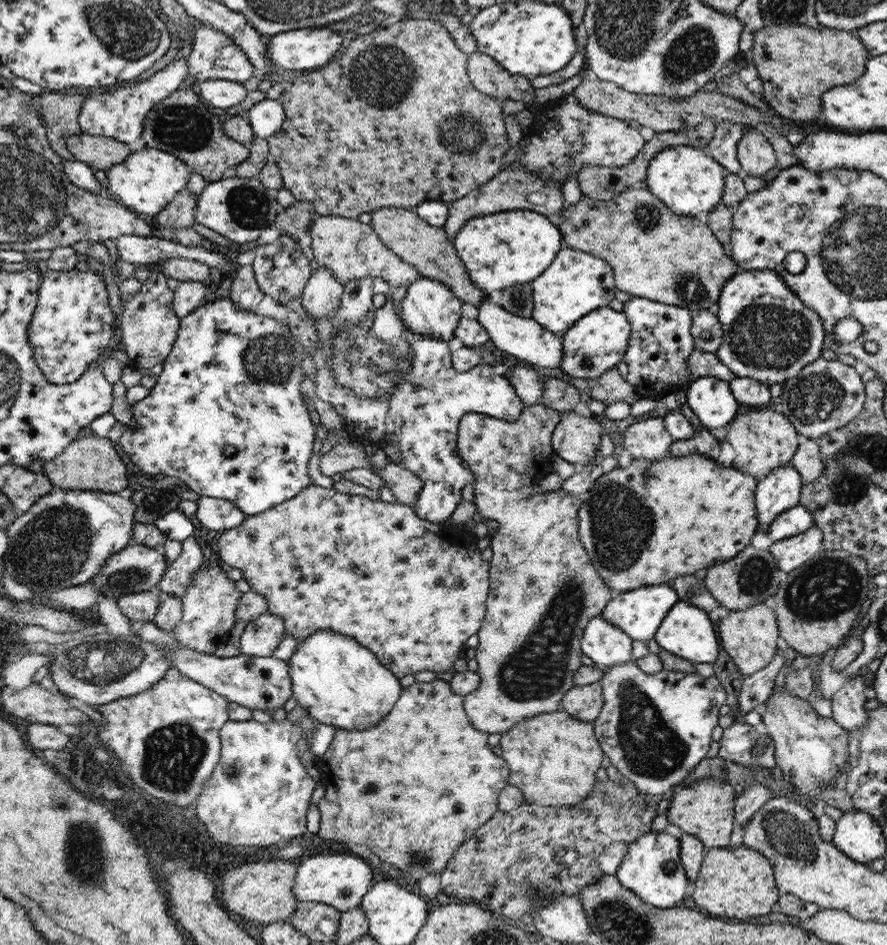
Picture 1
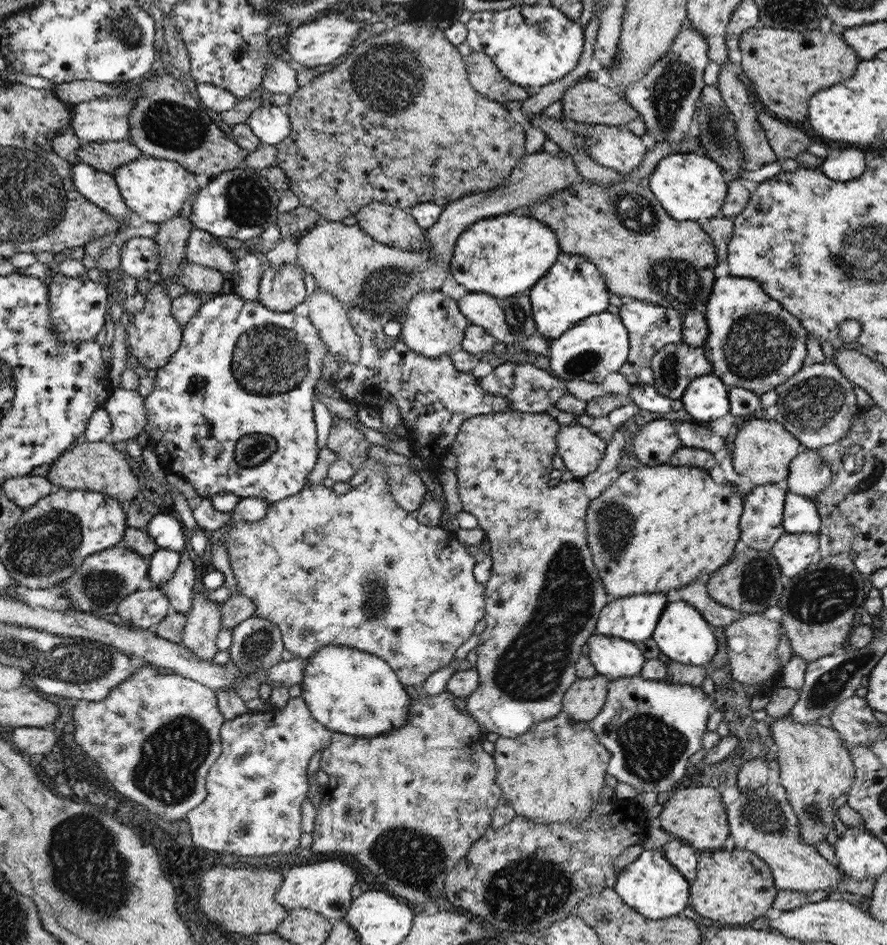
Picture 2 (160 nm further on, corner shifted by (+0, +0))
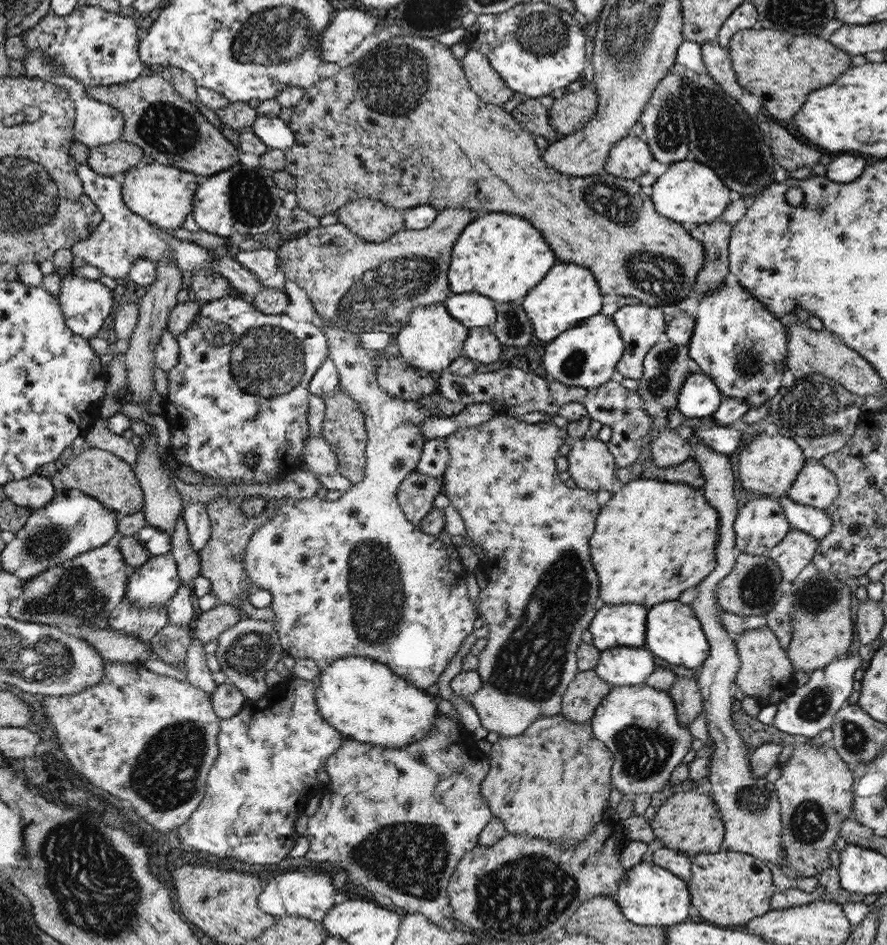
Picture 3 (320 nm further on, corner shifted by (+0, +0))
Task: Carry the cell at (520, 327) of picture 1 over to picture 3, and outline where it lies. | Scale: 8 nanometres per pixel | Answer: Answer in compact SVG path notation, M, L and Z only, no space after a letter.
M478 293L455 294L444 303L449 312L468 328L492 328L497 320L494 301Z

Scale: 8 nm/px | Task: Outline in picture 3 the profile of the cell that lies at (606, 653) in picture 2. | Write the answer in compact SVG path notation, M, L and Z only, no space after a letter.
M618 646L600 652L600 659L593 669L602 680L609 682L610 686L631 686L645 683L657 667L652 658L653 654L645 647Z

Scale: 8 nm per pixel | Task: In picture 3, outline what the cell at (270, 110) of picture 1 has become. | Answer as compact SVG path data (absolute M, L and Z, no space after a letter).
M257 115L250 130L270 150L278 149L284 152L286 149L290 149L295 142L294 132L279 116Z

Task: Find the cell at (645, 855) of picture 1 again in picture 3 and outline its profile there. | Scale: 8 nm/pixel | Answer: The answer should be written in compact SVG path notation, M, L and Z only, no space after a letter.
M641 862L628 869L622 879L621 888L614 899L622 908L626 918L642 926L672 926L686 922L690 910L690 895L686 882L676 873L653 862Z

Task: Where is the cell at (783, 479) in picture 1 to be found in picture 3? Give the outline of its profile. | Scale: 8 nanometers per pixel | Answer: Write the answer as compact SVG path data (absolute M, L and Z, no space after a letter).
M769 497L748 500L735 518L735 546L752 556L767 555L791 529L784 509Z

